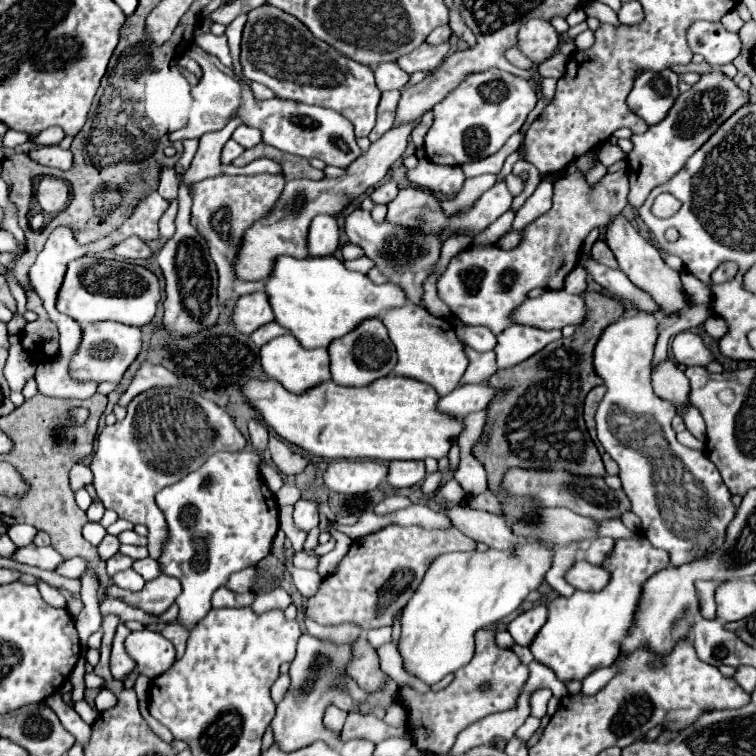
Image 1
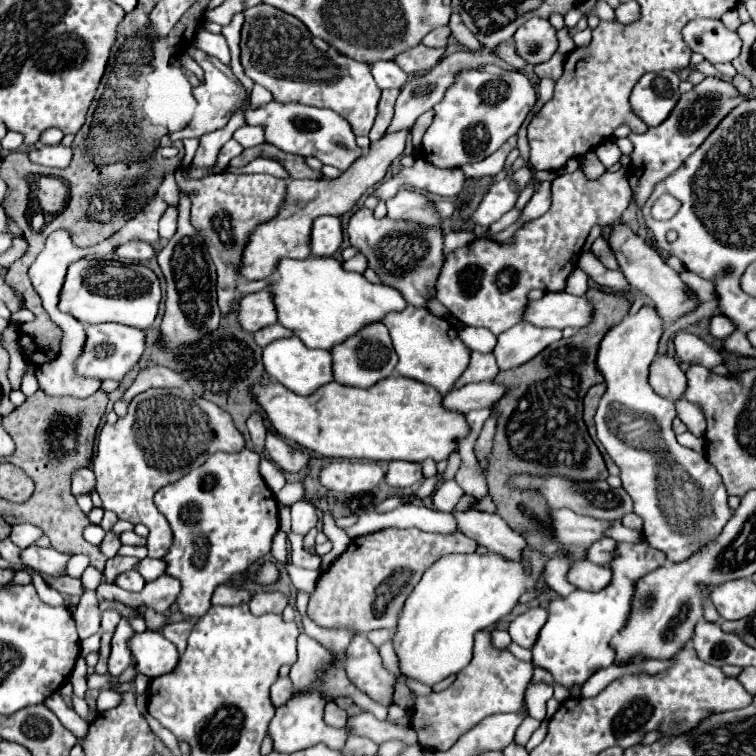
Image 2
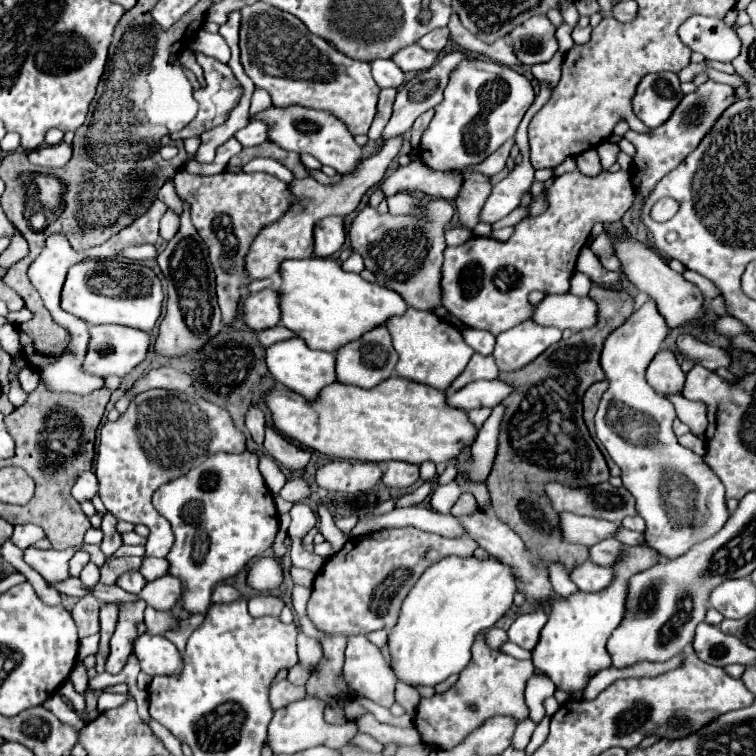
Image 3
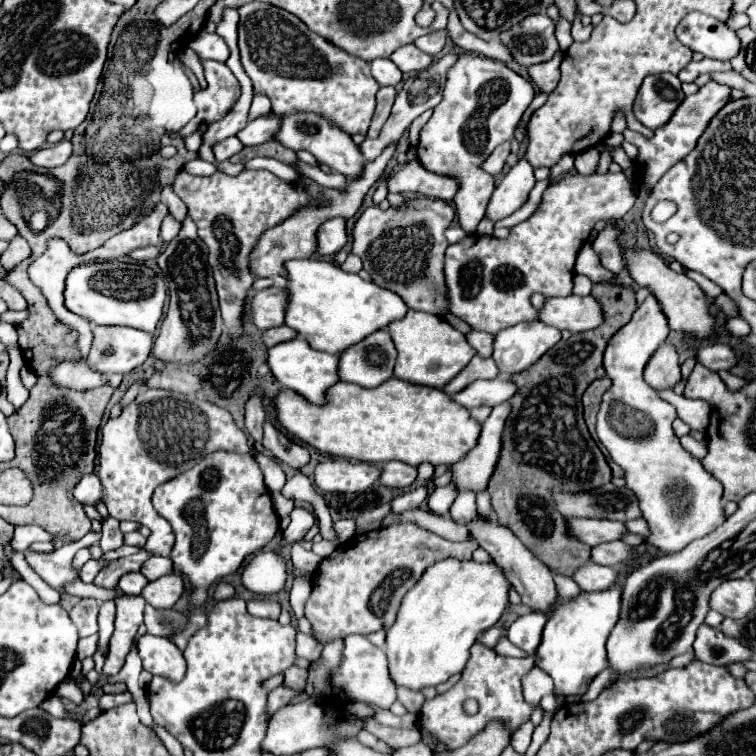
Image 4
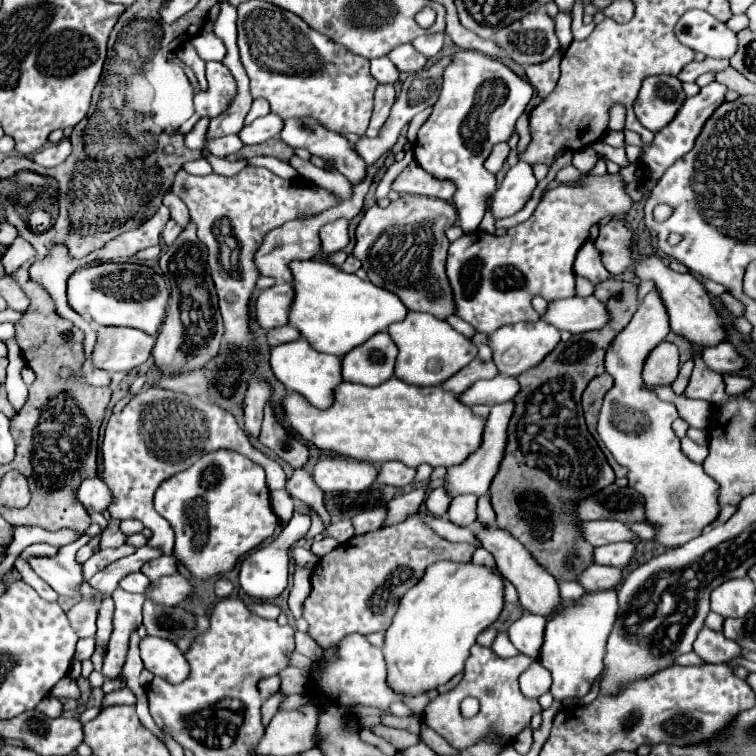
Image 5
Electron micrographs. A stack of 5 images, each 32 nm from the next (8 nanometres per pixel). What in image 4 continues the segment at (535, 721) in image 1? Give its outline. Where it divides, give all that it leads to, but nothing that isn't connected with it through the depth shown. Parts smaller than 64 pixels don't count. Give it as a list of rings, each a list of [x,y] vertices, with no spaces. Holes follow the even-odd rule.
[[[529,720],[522,724],[511,737],[511,746],[520,754],[524,755],[531,743],[535,726]]]

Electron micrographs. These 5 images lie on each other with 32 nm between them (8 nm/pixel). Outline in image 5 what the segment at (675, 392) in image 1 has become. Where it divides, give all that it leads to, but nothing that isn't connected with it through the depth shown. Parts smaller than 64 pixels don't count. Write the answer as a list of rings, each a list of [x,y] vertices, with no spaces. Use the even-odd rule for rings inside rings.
[[[660,342],[642,368],[646,384],[670,384],[678,376],[678,348],[672,342]]]

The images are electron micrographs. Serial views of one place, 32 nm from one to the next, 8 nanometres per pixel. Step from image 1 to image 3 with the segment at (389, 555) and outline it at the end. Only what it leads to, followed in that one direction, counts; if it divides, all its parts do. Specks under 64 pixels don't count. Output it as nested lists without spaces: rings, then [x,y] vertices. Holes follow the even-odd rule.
[[[384,528],[378,532],[352,536],[340,552],[332,554],[314,578],[312,596],[306,614],[324,634],[368,634],[374,630],[392,630],[398,620],[400,606],[410,588],[418,582],[428,566],[446,556],[472,556],[478,544],[464,538],[444,538],[406,528]]]

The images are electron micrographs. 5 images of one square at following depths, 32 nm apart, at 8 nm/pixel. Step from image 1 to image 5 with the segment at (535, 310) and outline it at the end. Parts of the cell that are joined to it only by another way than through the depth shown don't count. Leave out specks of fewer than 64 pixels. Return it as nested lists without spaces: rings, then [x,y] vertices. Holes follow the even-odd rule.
[[[596,296],[564,298],[548,304],[544,320],[558,330],[568,330],[570,334],[582,334],[588,330],[600,330],[608,324],[610,314]]]

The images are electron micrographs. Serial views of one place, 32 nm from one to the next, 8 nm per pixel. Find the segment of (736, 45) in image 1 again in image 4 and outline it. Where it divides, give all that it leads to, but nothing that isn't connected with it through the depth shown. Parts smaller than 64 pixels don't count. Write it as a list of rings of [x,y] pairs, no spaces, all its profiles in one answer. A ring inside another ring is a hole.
[[[690,12],[684,16],[676,26],[676,36],[690,50],[716,60],[730,60],[740,50],[736,32],[704,12]]]

